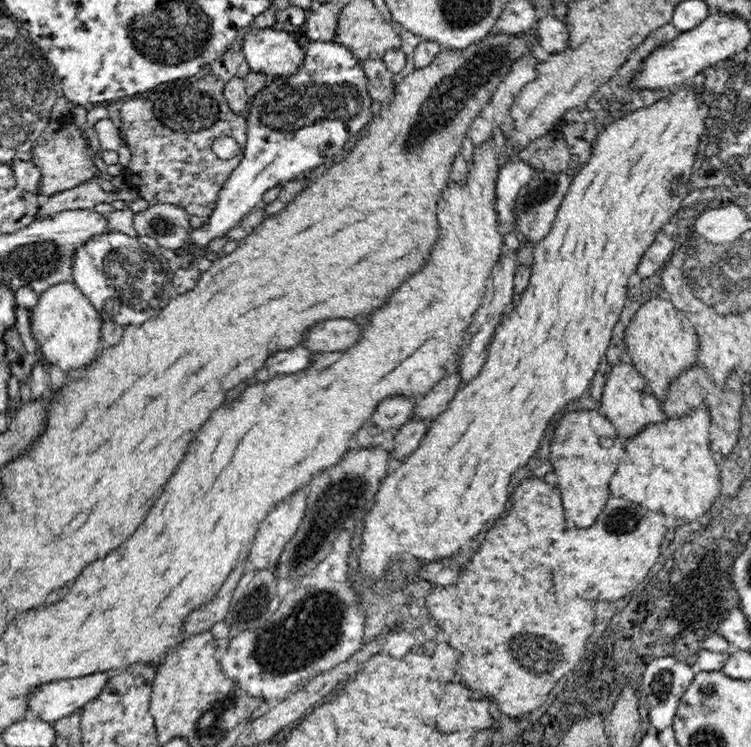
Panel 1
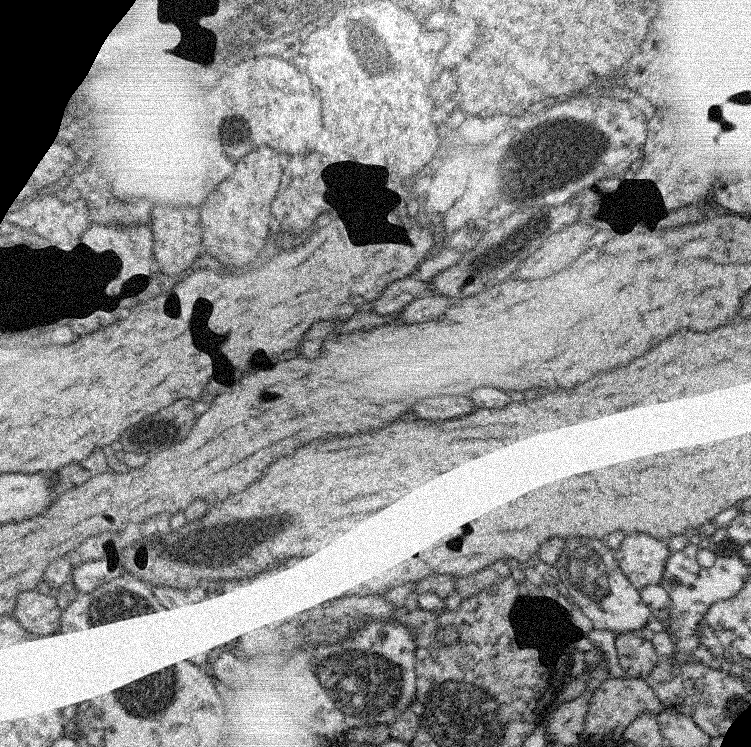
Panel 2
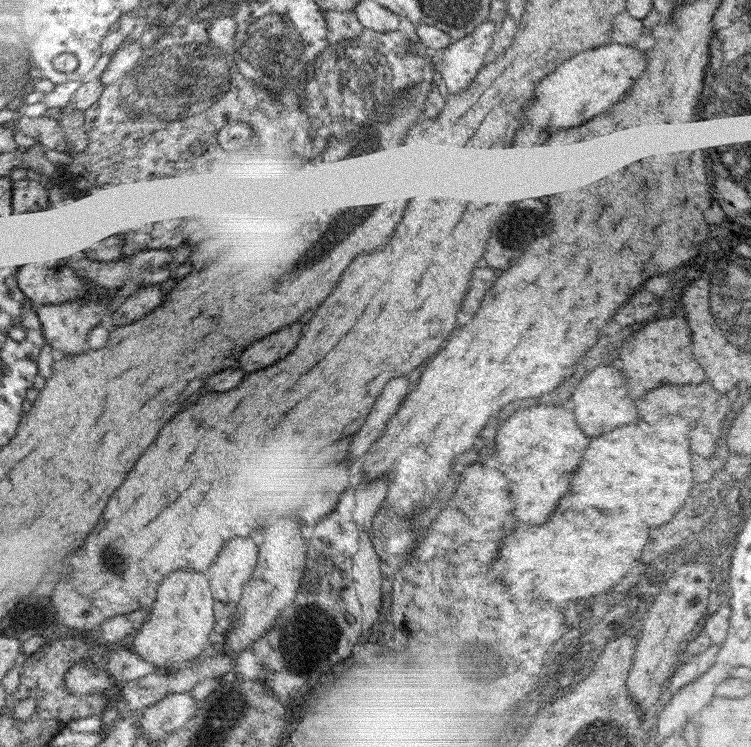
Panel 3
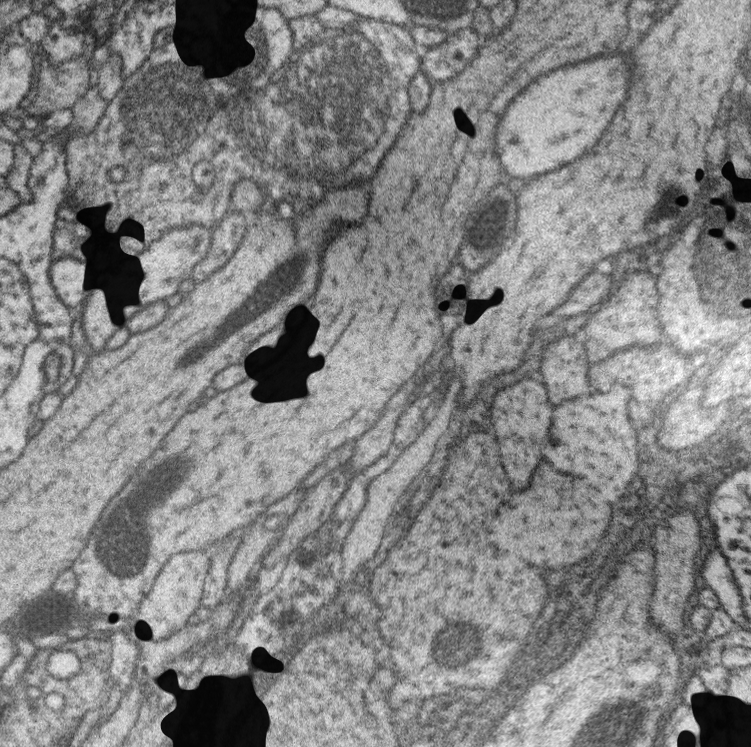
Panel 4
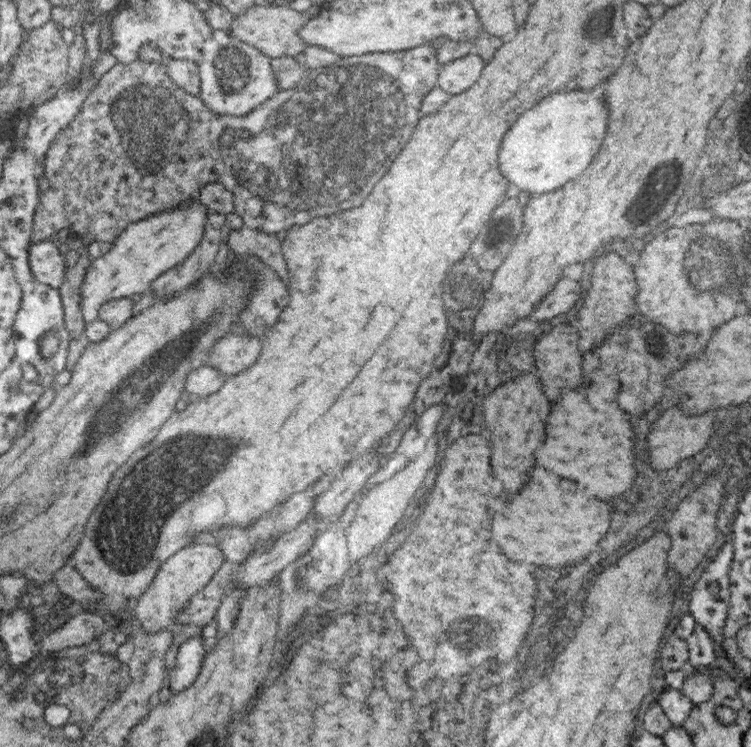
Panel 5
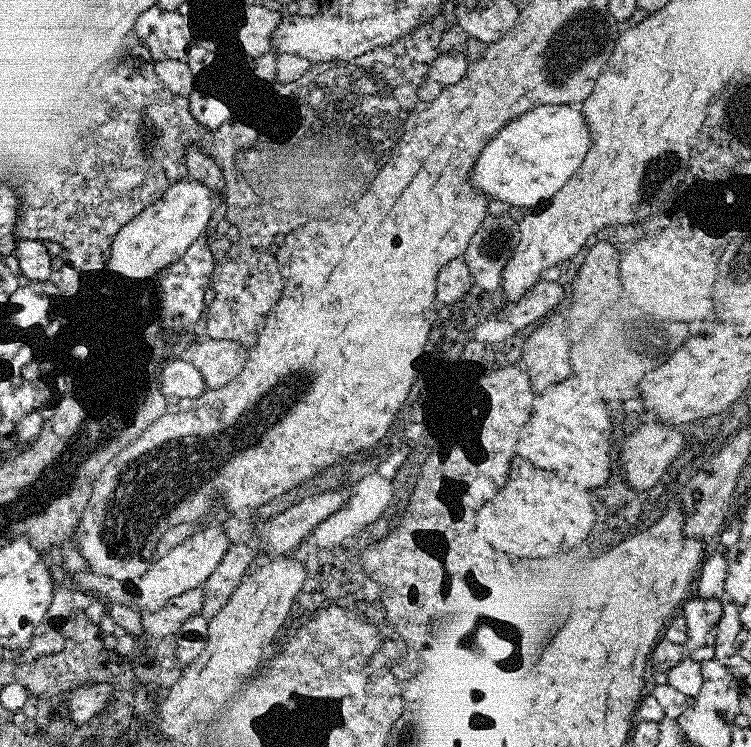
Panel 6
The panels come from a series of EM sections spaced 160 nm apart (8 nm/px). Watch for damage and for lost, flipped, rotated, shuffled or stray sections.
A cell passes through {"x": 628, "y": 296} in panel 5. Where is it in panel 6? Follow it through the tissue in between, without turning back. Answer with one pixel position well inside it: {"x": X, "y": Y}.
{"x": 598, "y": 285}

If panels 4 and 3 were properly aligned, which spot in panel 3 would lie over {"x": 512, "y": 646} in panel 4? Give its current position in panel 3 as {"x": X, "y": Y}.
{"x": 514, "y": 663}

